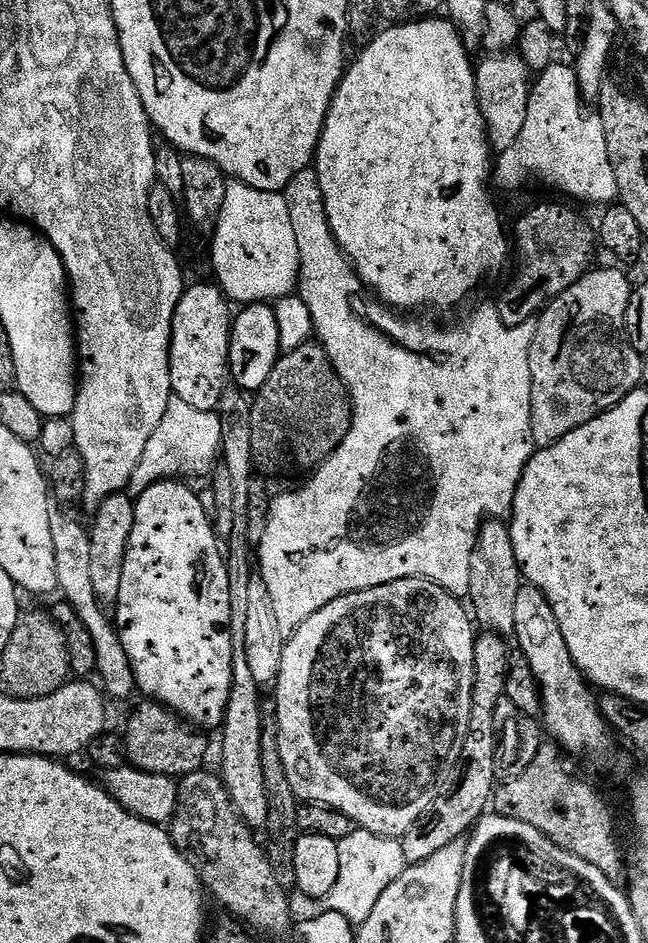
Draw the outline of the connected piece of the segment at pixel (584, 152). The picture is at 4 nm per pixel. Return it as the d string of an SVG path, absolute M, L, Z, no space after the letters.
M553 62L548 69L539 73L529 91L526 123L522 126L521 134L514 146L497 153L493 161L493 187L497 191L500 189L512 192L532 180L538 180L544 186L584 202L608 204L615 201L619 192L609 151L606 150L605 130L599 115L596 112L586 115L584 107L586 106L578 86L576 69L571 63Z

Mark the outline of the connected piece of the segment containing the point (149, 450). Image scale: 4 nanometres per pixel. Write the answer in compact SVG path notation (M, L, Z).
M172 396L170 406L166 406L166 414L162 414L162 422L158 422L158 430L154 430L150 442L146 442L146 451L134 474L130 474L126 489L128 495L135 498L146 494L146 490L160 480L188 478L184 476L207 477L221 459L221 444L222 422L216 412L194 410L194 406L182 402L182 398Z

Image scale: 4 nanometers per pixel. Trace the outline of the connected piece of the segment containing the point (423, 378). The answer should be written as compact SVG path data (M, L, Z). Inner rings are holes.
M312 168L302 170L302 174L295 176L295 178L284 187L282 194L290 206L290 222L294 222L294 234L298 238L298 254L300 255L298 294L302 298L302 302L306 302L306 306L310 306L310 318L312 319L312 330L315 339L322 345L324 353L328 355L330 362L334 366L334 370L338 374L338 378L344 383L344 388L348 391L348 399L352 402L352 425L346 434L346 438L342 438L338 450L334 450L334 454L330 454L330 458L325 460L319 468L315 469L315 471L309 475L312 477L310 477L297 492L284 492L281 496L278 496L278 494L272 496L272 509L268 515L266 534L262 538L262 542L258 545L258 574L264 579L266 587L270 590L274 607L278 613L278 623L281 624L285 634L291 634L296 631L298 626L302 626L302 622L306 622L306 618L310 618L310 614L318 614L318 610L322 610L322 606L326 606L346 594L370 590L374 586L386 586L390 582L398 582L399 580L429 580L445 588L454 597L467 597L468 591L470 590L470 554L474 554L474 542L478 538L480 528L484 525L485 520L489 518L511 517L512 507L514 506L514 494L518 490L518 482L530 462L532 453L537 451L536 443L532 437L532 379L530 378L530 346L534 342L536 320L527 320L522 326L514 326L513 328L506 326L498 314L495 303L492 302L478 305L477 308L473 310L472 316L466 317L465 320L458 321L457 324L450 325L449 328L439 328L438 325L427 324L424 320L403 320L403 318L400 317L403 315L389 310L369 289L364 287L364 283L360 280L360 275L356 273L355 268L353 268L351 262L348 261L347 256L341 252L338 242L330 230L330 222L328 221L326 206L322 198L322 186L318 186L318 178L316 177L315 171L313 171Z

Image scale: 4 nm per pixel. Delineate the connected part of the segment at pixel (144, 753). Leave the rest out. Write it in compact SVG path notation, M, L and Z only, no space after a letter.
M151 698L143 701L132 712L128 729L123 729L124 745L128 751L128 764L150 774L183 778L191 772L201 771L208 756L208 740L184 717Z

